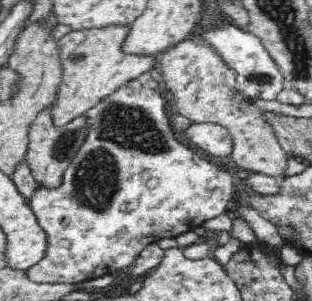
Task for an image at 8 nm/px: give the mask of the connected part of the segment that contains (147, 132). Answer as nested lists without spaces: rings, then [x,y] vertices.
[[[135,79],[120,86],[105,98],[102,98],[93,108],[87,110],[84,117],[88,120],[89,130],[87,131],[87,136],[84,138],[83,144],[66,168],[65,174],[63,174],[63,184],[61,184],[59,188],[39,187],[35,190],[35,196],[31,198],[31,202],[29,203],[38,225],[45,231],[47,246],[44,250],[44,257],[41,258],[35,266],[31,266],[31,268],[24,271],[25,275],[27,275],[27,281],[36,284],[75,285],[81,284],[83,281],[90,281],[91,278],[101,279],[103,277],[112,276],[116,272],[119,273],[119,270],[122,268],[130,267],[131,264],[136,262],[139,252],[147,245],[157,243],[161,238],[175,237],[178,234],[193,230],[205,220],[215,218],[215,216],[219,216],[219,214],[231,213],[235,192],[239,186],[264,195],[275,194],[279,190],[279,177],[250,171],[239,184],[235,176],[235,168],[232,169],[221,164],[216,165],[211,162],[211,160],[199,156],[193,148],[185,146],[185,144],[181,143],[175,137],[173,127],[171,126],[172,123],[169,122],[169,118],[167,117],[165,106],[167,106],[165,98],[157,91],[154,85],[143,86]]]

